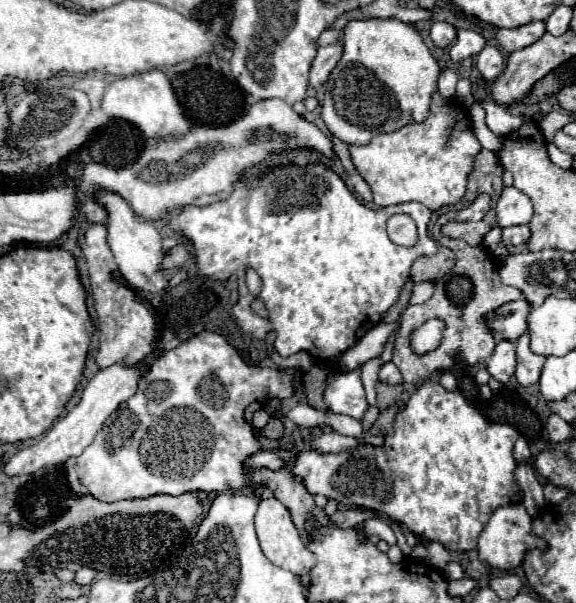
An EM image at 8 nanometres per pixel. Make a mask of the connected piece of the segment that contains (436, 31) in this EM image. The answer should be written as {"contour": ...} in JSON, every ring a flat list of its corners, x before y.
{"contour":[[433,23,429,37,435,43,435,47,443,49,443,47,453,43,453,39,457,37,457,31,455,31,455,27,451,23]]}

